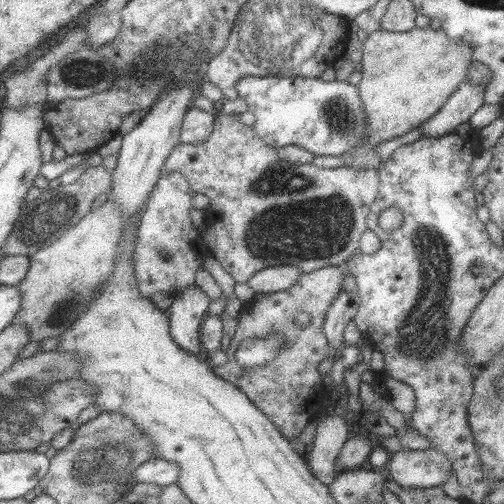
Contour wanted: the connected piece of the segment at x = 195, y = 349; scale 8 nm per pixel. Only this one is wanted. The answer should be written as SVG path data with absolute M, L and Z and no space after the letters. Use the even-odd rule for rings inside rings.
M190 285L176 294L171 304L170 335L188 353L200 357L201 324L208 313L210 298L198 285Z

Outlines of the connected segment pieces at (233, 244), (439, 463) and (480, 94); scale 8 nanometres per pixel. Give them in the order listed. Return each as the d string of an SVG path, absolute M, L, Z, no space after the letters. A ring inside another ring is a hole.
M236 112L230 114L218 114L215 117L215 124L213 126L212 134L206 139L206 142L201 144L184 144L178 143L168 160L166 160L164 171L178 172L188 178L190 186L194 193L202 193L208 196L211 200L209 207L206 210L207 220L205 228L211 227L214 231L214 238L216 238L216 248L210 252L212 256L220 262L222 268L234 278L235 282L247 283L252 275L256 274L260 269L268 266L282 266L290 265L300 268L304 273L311 273L315 270L330 266L330 265L345 265L347 260L359 252L359 244L367 230L367 216L370 212L372 203L376 199L378 191L380 191L380 176L378 168L368 168L368 170L356 170L350 166L339 166L338 168L320 168L312 163L306 164L292 164L286 162L278 156L277 147L268 146L266 142L256 134L256 131L240 121L240 115Z
M410 450L391 456L388 469L382 471L406 489L441 487L454 473L451 461L436 450Z
M466 79L448 97L444 106L416 129L421 130L422 136L440 136L456 129L462 123L469 122L472 114L483 105L487 88L485 84L471 84Z

